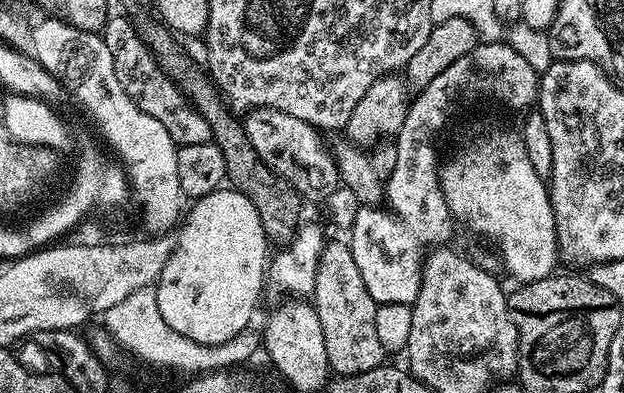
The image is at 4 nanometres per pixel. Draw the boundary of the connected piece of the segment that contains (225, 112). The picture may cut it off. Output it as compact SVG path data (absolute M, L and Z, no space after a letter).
M149 18L143 19L142 22L138 21L136 23L137 35L141 38L143 45L149 48L157 63L161 65L161 69L169 75L181 93L185 95L188 105L194 106L203 116L203 120L207 120L210 139L223 152L223 164L225 165L225 177L228 185L241 194L245 194L247 200L251 200L251 204L255 204L255 212L259 212L263 232L270 243L284 244L288 242L293 236L293 231L302 221L301 205L303 205L303 199L301 195L293 187L288 186L272 168L263 164L263 160L255 152L255 148L251 148L251 144L247 140L242 121L223 101L221 91L210 81L203 70L202 72L196 70L176 50L176 40L178 41L178 39L174 37L169 28L154 22Z

